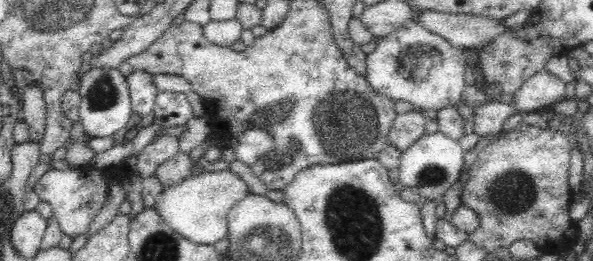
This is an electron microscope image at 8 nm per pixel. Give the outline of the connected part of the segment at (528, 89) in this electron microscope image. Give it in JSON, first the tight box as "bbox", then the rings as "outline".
{"bbox":[511,69,566,112],"outline":[[[545,69],[526,79],[513,93],[511,105],[518,112],[533,112],[565,99],[566,86]]]}

